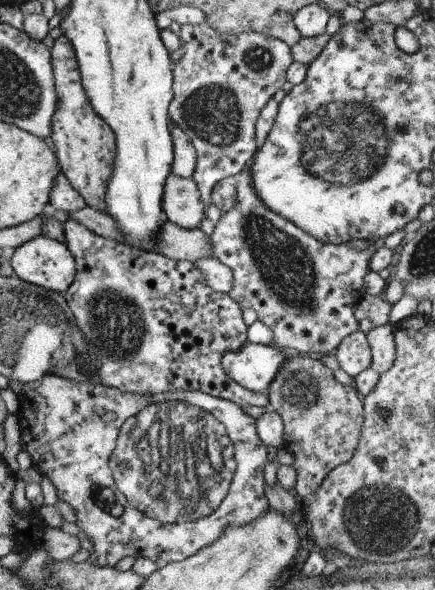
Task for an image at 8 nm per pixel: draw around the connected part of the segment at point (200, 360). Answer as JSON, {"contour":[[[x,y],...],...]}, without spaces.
{"contour":[[[71,218],[63,222],[62,228],[65,246],[76,266],[74,279],[63,295],[98,366],[99,383],[123,393],[158,395],[167,391],[201,391],[230,400],[241,408],[268,407],[267,395],[246,389],[223,371],[221,357],[227,351],[241,348],[247,341],[248,326],[242,319],[240,306],[227,293],[213,290],[192,262],[168,259],[153,251],[133,250],[127,243],[103,238]]]}

